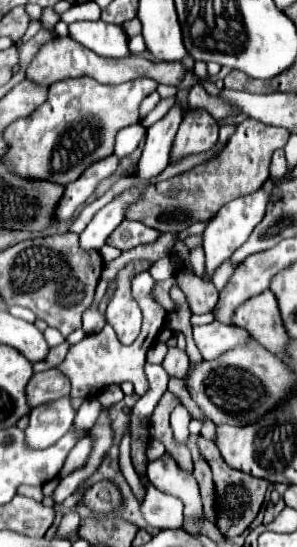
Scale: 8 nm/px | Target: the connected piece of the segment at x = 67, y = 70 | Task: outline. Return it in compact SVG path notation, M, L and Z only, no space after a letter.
M52 38L48 44L44 44L38 54L34 56L34 60L30 62L30 66L26 68L26 78L42 88L48 88L54 82L66 80L70 76L92 76L102 84L122 84L126 80L134 80L134 78L152 78L158 84L170 84L170 86L178 86L184 76L186 76L186 66L180 62L174 64L166 64L166 62L150 62L146 58L140 56L126 56L120 60L114 58L102 58L90 50L86 50L86 46L82 46L80 42L72 40L72 38Z

